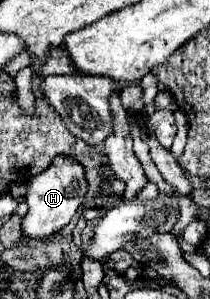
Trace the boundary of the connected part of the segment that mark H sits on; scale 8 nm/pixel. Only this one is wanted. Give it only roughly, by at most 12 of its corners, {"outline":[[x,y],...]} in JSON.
{"outline":[[55,156],[27,184],[25,238],[65,228],[87,192],[85,168]]}

